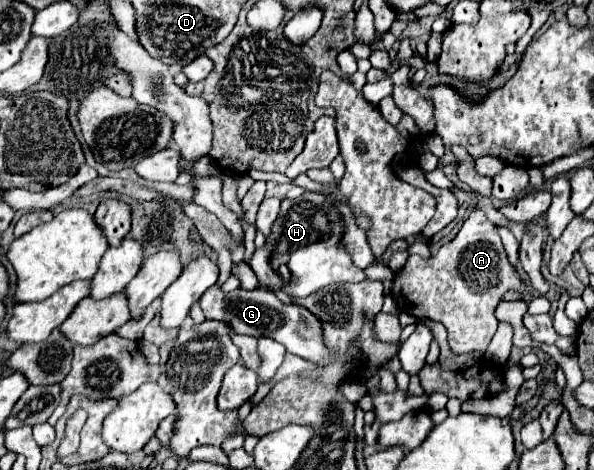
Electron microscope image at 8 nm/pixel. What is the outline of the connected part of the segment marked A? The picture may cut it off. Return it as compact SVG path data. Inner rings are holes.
M480 209L470 213L458 235L442 245L434 257L424 259L420 255L410 255L392 281L396 307L416 319L430 317L442 323L448 331L448 345L458 355L486 351L498 327L494 309L508 289L522 291L524 285L508 263L496 225L490 223Z

